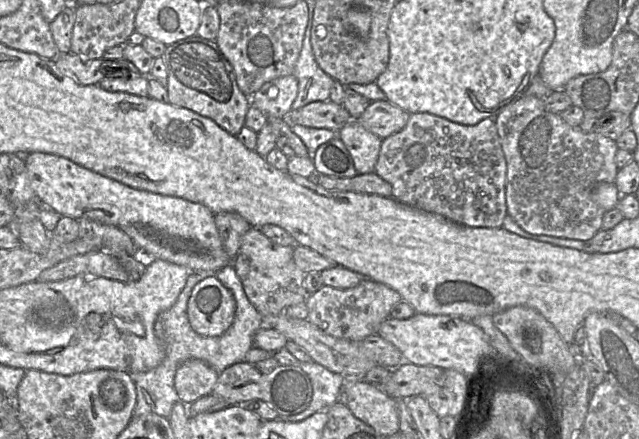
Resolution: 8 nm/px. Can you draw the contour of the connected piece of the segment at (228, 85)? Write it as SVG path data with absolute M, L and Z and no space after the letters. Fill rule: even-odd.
M194 35L166 46L162 57L168 73L168 102L208 117L229 134L238 135L245 126L251 96L240 90L234 69L216 41Z

